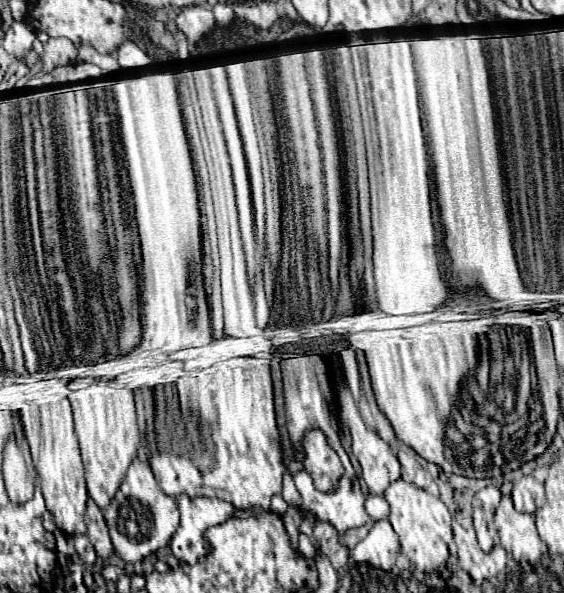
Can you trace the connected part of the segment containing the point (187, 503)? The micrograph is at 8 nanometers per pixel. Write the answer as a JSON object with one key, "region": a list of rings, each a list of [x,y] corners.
{"region":[[[180,495],[178,509],[180,509],[180,527],[172,535],[170,547],[180,561],[186,561],[190,565],[194,565],[202,555],[208,553],[204,531],[210,525],[220,525],[232,515],[238,517],[250,515],[250,511],[238,511],[232,503],[226,503],[222,499],[210,497],[190,499],[188,495]]]}

